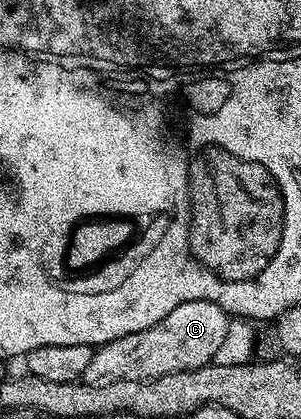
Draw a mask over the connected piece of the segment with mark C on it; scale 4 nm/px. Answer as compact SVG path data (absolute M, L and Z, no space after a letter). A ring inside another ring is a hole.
M205 298L177 304L165 314L165 318L161 318L161 322L157 322L157 326L149 326L149 330L125 334L125 338L98 345L92 351L82 379L89 384L108 380L156 380L165 374L204 368L214 361L217 350L221 350L228 323L228 313Z

